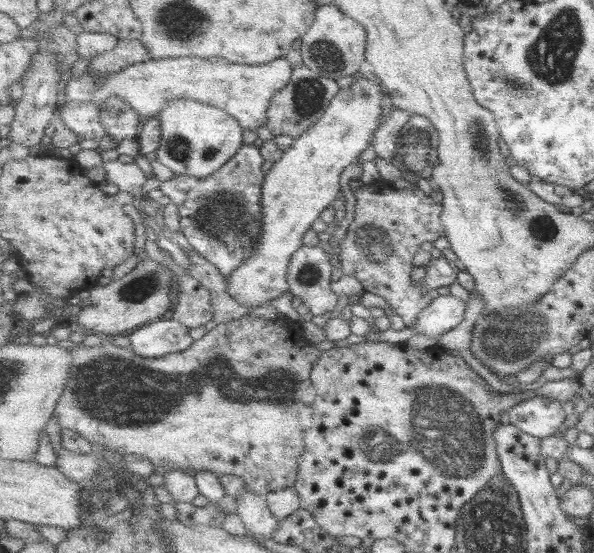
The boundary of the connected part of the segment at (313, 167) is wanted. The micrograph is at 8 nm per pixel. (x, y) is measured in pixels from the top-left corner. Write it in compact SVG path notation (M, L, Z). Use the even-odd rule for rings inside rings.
M366 68L358 73L357 80L353 80L347 88L342 88L330 102L324 117L319 122L294 140L291 148L287 149L278 161L266 172L263 183L263 232L259 237L253 254L229 277L226 277L228 291L242 304L251 309L268 304L270 299L282 297L286 291L291 293L289 267L293 255L301 249L304 237L316 219L320 219L322 211L326 211L333 204L340 191L340 175L344 169L358 161L358 157L368 149L370 139L374 140L375 133L381 125L383 99L383 85L370 69Z

